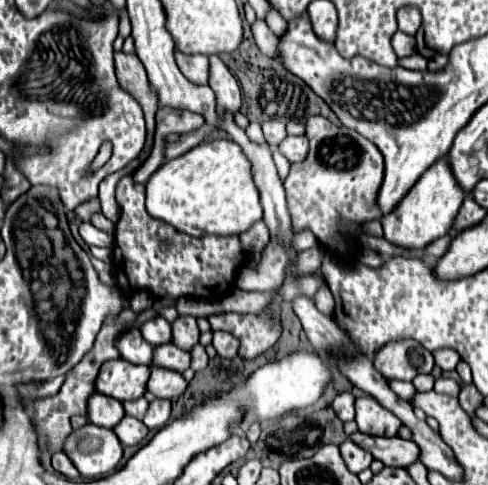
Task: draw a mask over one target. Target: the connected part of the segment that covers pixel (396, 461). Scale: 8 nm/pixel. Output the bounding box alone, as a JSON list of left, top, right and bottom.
[351,433,421,467]

